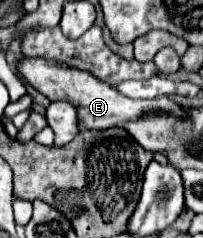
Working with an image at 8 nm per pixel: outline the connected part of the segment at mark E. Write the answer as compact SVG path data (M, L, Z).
M23 59L19 63L19 71L21 75L43 95L47 95L51 101L67 101L77 109L77 119L79 119L79 131L85 129L109 129L109 127L117 127L123 125L125 121L137 119L139 115L145 115L147 111L167 111L167 113L175 113L175 115L185 115L181 105L175 101L169 101L167 97L161 99L153 99L153 101L135 101L129 99L125 95L119 95L113 87L107 87L107 83L103 83L101 79L97 79L93 73L89 71L81 71L51 59Z

